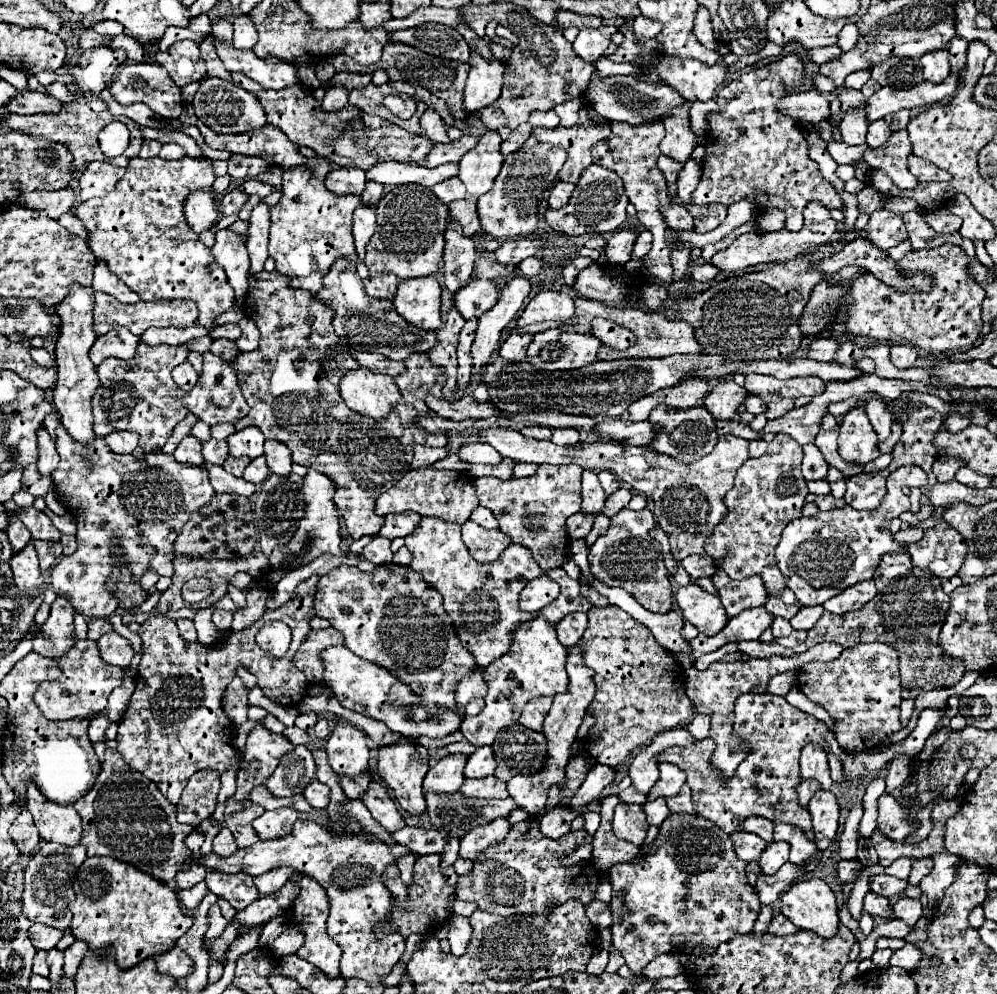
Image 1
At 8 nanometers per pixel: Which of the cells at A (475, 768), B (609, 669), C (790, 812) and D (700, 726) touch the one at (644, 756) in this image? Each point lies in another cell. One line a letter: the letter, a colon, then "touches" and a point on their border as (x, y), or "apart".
A: apart
B: touches (654, 737)
C: touches (673, 746)
D: touches (689, 732)

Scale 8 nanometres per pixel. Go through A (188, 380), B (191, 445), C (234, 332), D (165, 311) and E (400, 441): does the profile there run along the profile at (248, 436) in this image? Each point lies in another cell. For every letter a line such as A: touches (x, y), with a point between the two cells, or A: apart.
A: apart
B: apart
C: apart
D: apart
E: touches (254, 426)

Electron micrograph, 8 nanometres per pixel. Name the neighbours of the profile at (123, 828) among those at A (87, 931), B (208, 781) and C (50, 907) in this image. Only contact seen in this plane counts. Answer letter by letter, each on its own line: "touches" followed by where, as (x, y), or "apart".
A: touches (132, 866)
B: touches (181, 822)
C: touches (85, 847)

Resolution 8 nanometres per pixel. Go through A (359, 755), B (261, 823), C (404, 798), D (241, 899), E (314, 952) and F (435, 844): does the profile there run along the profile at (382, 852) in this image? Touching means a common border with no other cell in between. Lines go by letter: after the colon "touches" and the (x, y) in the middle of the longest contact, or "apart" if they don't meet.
A: apart
B: touches (280, 837)
C: apart
D: touches (232, 874)
E: touches (328, 916)
F: touches (404, 846)

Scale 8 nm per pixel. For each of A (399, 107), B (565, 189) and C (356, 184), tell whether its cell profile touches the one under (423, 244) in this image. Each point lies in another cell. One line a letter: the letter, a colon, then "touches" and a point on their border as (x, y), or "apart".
A: apart
B: apart
C: apart

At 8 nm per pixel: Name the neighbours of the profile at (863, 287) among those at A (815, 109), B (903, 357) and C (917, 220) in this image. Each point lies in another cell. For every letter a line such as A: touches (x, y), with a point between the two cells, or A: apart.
A: apart
B: touches (910, 344)
C: touches (943, 244)

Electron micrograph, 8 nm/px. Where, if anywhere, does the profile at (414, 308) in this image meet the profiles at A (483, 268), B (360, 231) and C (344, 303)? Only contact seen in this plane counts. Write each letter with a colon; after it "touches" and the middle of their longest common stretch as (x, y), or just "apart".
A: apart
B: apart
C: touches (408, 321)

